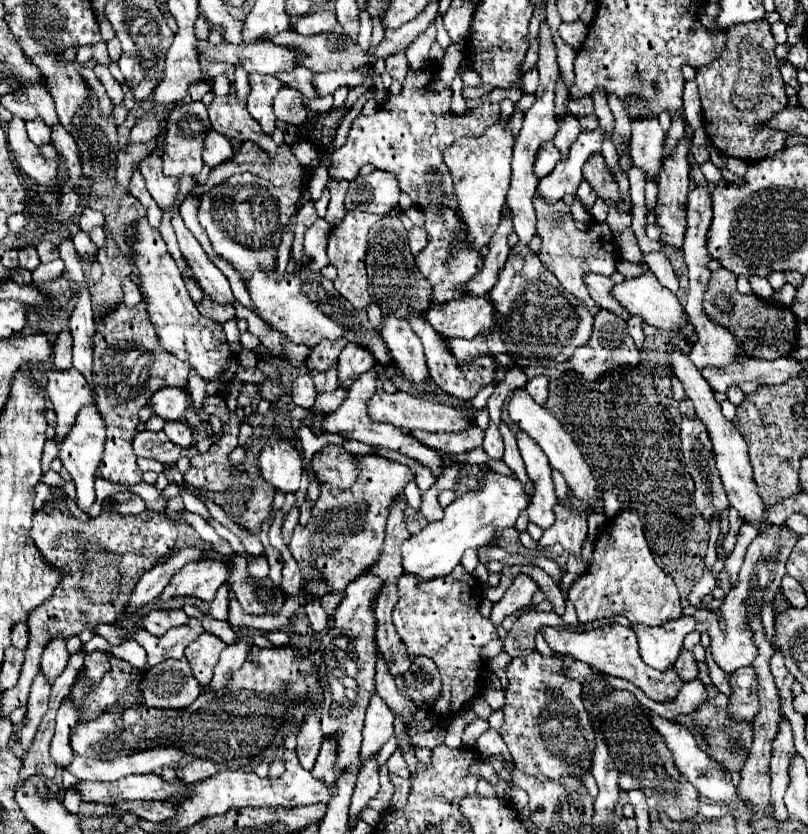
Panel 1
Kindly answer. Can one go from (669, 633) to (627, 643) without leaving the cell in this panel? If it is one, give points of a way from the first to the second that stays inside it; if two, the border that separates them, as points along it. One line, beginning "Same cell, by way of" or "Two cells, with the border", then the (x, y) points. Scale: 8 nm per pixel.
Two cells, with the border (634, 629), (638, 637), (642, 660), (649, 667), (657, 668), (659, 671), (666, 671), (668, 668), (673, 667)

